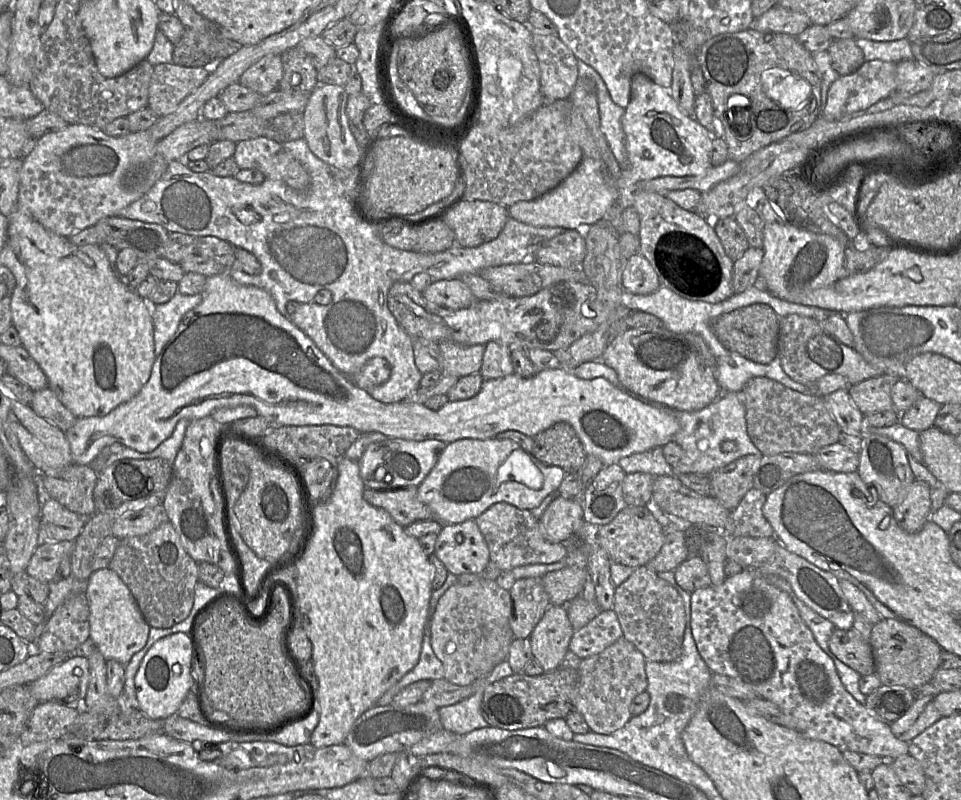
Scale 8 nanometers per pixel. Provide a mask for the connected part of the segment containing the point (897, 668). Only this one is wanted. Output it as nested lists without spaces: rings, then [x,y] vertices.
[[[881,619],[873,624],[870,644],[873,651],[875,673],[882,684],[916,689],[930,682],[939,669],[941,647],[918,628],[895,619]]]

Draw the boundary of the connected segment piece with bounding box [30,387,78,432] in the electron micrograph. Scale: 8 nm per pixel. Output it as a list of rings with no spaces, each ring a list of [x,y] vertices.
[[[49,387],[35,391],[30,406],[38,416],[64,432],[78,419]]]

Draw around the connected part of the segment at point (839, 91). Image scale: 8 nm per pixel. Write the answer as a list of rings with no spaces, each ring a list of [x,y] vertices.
[[[866,60],[855,72],[840,75],[828,89],[827,101],[821,116],[826,120],[839,120],[889,97],[896,89],[896,64],[881,60]]]

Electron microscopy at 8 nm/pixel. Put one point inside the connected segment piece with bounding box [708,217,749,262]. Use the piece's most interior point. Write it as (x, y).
(733, 239)

